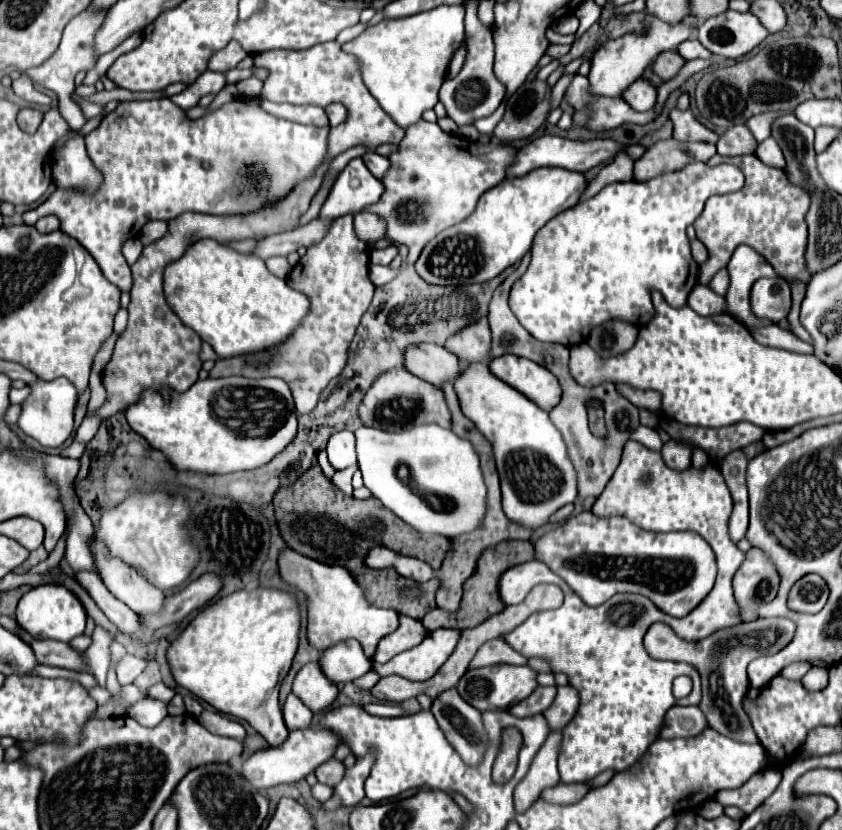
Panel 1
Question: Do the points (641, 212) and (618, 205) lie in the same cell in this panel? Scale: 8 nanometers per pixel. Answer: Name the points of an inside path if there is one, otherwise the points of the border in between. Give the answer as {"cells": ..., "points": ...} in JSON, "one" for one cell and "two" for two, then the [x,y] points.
{"cells":"one","points":[[629,210]]}

